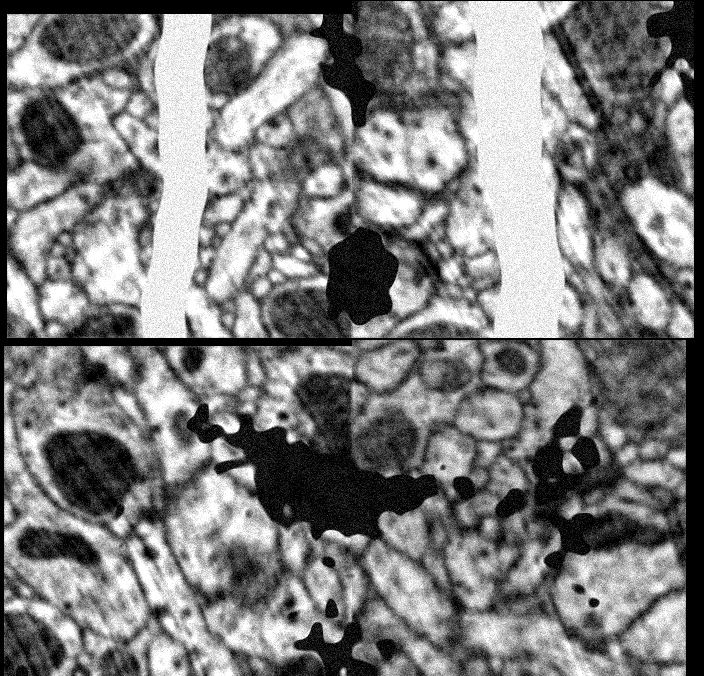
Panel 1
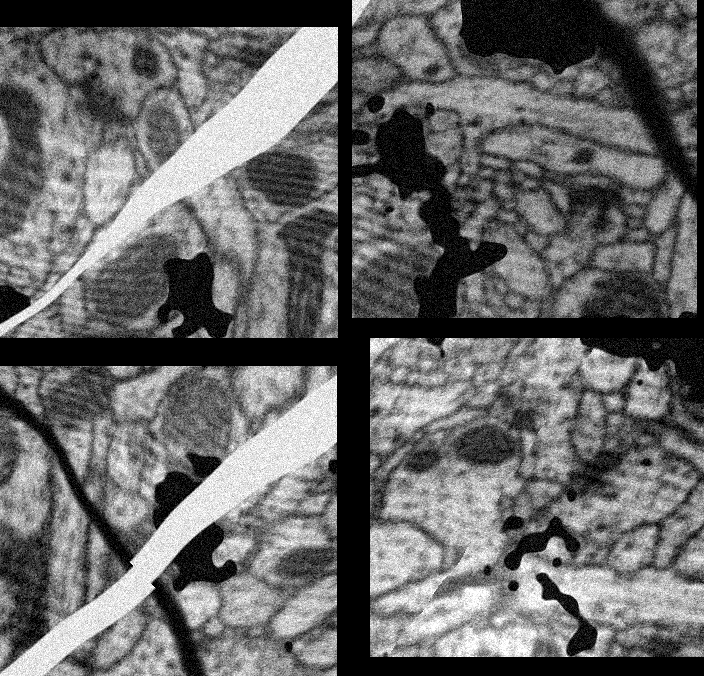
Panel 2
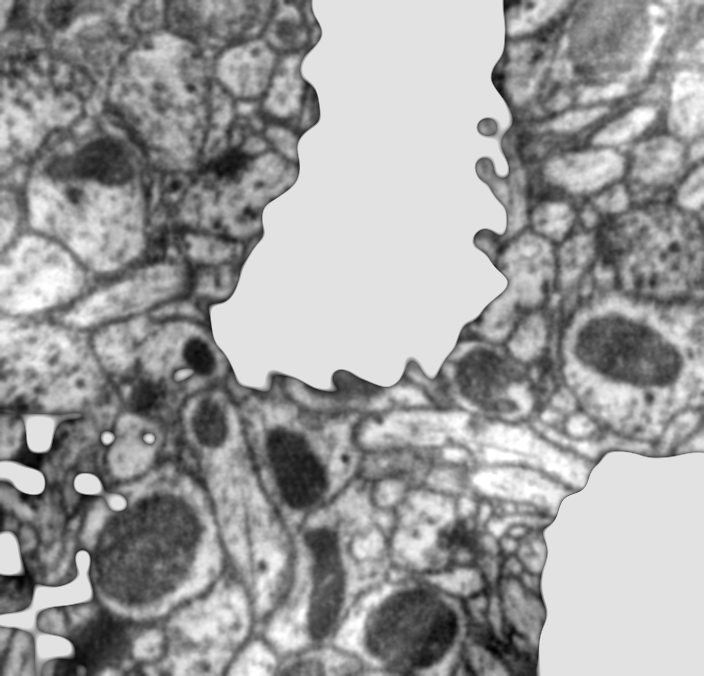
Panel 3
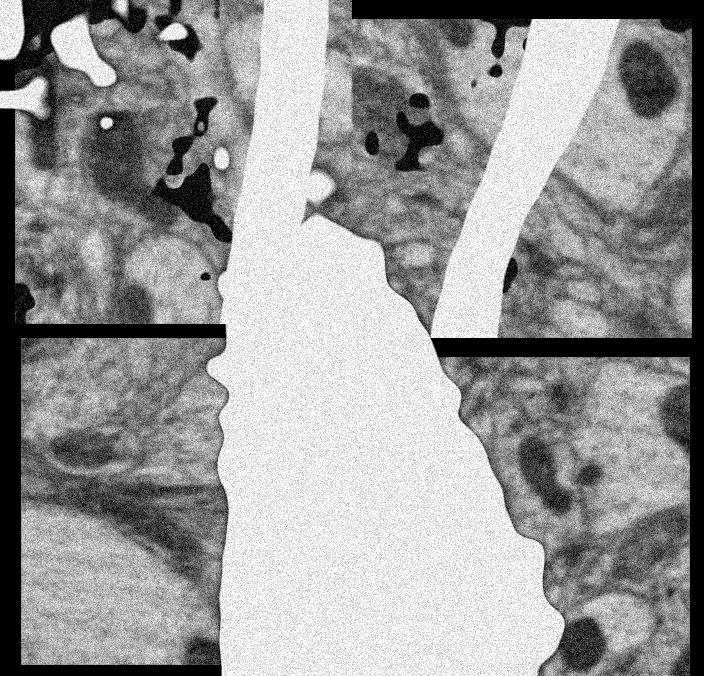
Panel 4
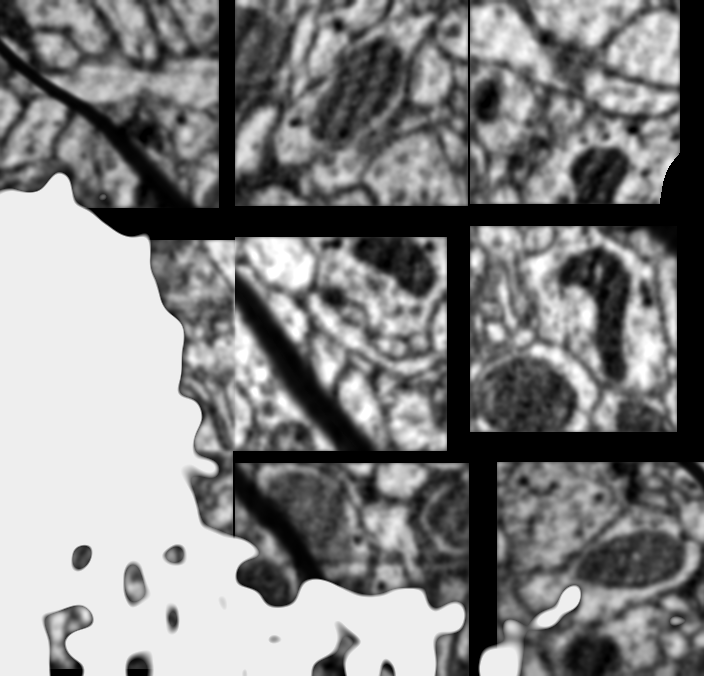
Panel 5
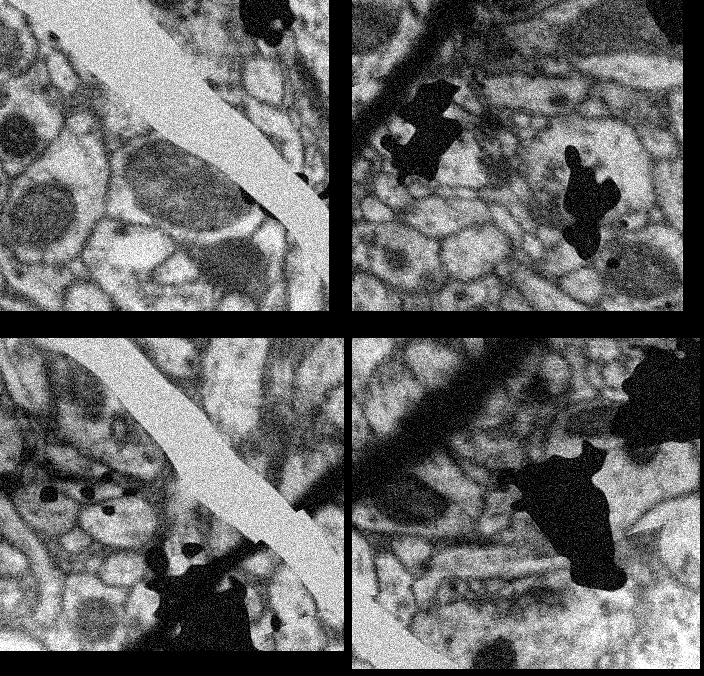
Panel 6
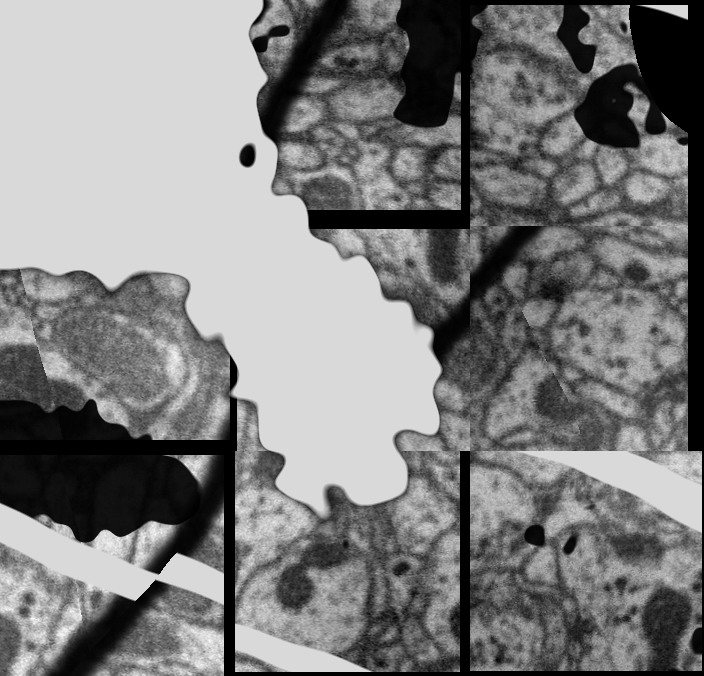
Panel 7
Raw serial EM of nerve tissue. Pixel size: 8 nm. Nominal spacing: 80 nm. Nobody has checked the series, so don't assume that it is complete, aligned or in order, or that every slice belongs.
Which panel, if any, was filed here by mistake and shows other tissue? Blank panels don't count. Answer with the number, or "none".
4

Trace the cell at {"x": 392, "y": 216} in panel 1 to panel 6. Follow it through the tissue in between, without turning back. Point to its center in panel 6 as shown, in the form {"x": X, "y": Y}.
{"x": 131, "y": 522}

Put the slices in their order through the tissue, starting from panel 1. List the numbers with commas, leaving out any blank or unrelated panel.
1, 5, 2, 3, 6, 7

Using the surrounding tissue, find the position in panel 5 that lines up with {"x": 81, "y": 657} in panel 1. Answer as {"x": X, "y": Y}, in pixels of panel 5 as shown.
{"x": 593, "y": 410}

